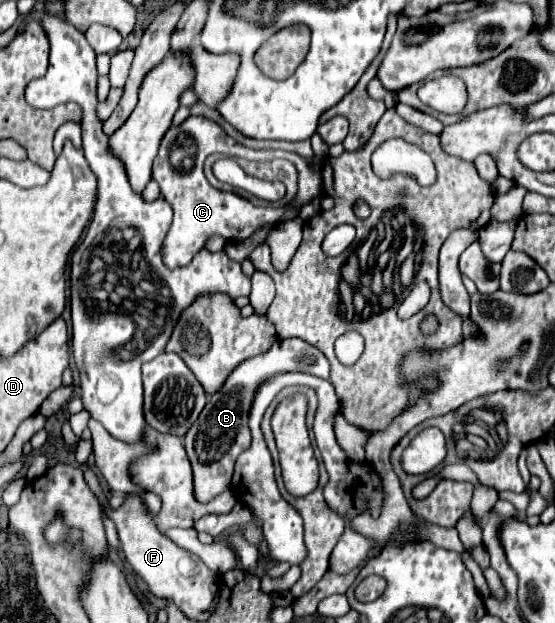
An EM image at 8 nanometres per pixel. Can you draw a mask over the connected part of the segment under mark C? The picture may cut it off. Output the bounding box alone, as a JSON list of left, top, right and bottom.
[153,116,323,268]

